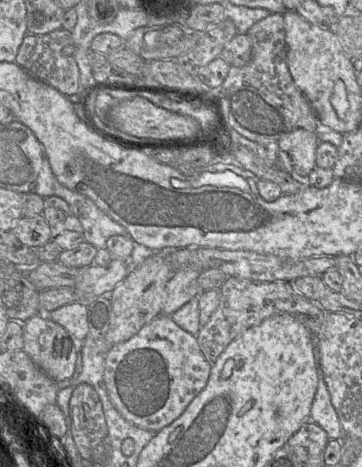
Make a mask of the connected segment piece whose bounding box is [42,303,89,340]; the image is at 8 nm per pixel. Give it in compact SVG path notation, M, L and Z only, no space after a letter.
M70 303L51 312L42 313L64 327L76 339L84 340L89 333L87 306L83 304Z

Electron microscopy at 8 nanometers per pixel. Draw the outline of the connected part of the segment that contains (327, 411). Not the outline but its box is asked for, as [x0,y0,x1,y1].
[310,346,345,440]

